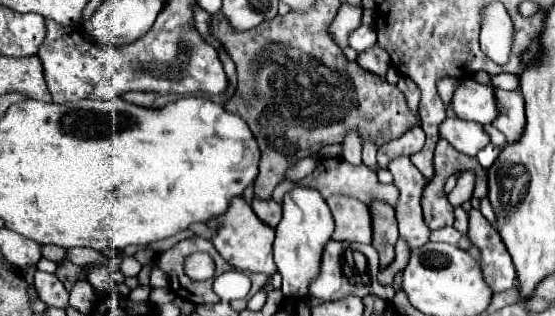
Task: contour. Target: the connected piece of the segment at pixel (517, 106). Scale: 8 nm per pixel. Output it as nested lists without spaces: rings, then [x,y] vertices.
[[[495,88],[495,100],[499,116],[493,120],[493,126],[507,136],[507,142],[519,140],[525,128],[525,110],[523,110],[523,94],[521,90],[501,90]]]

